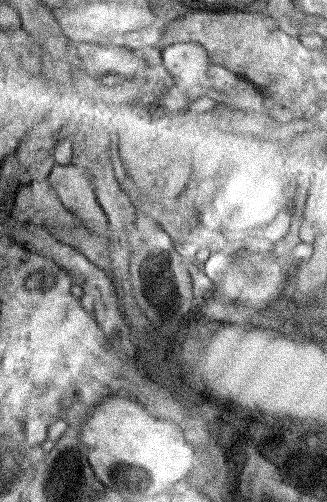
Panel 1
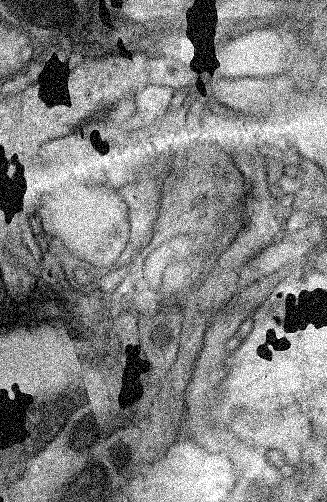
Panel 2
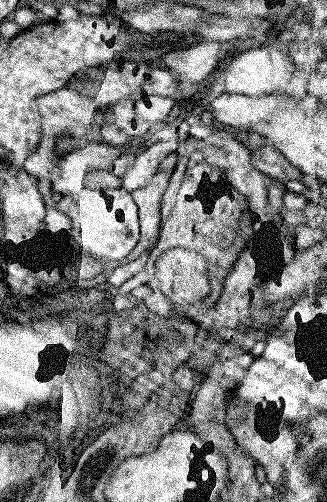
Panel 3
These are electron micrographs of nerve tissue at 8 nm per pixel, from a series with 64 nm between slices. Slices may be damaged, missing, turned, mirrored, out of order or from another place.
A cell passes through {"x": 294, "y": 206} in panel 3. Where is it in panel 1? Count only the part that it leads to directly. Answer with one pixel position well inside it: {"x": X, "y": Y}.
{"x": 64, "y": 151}

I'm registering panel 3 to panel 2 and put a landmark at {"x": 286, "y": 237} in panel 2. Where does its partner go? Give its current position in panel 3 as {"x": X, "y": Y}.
{"x": 296, "y": 257}

